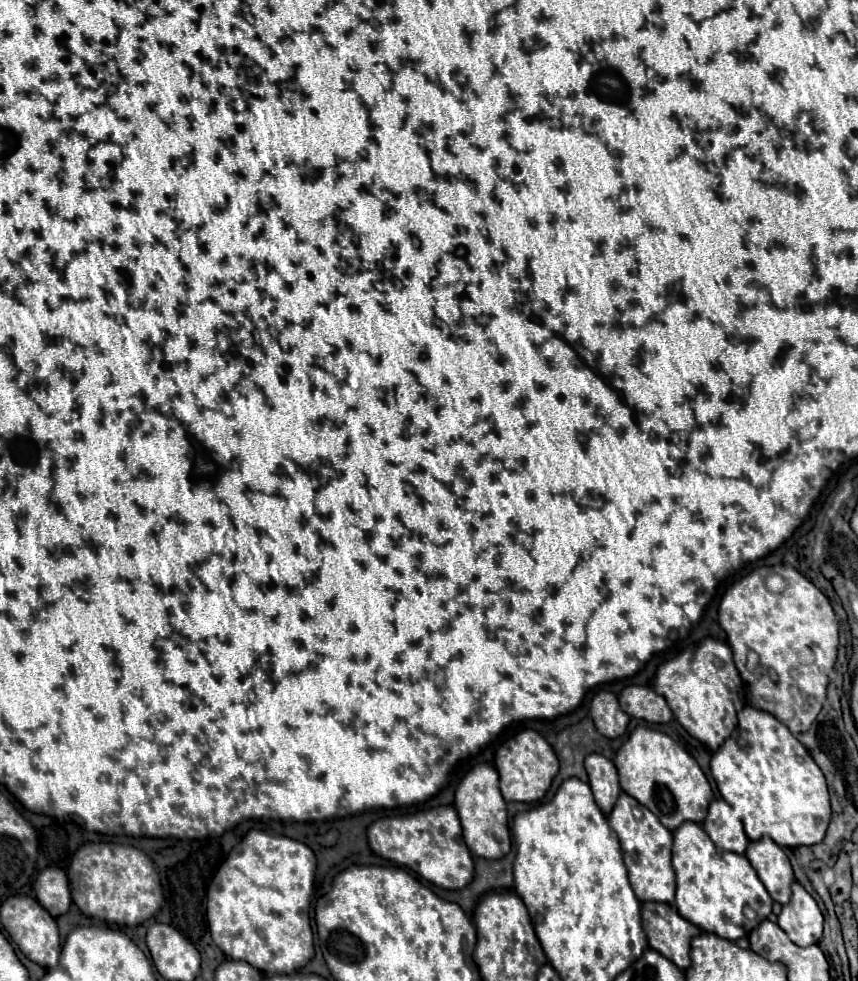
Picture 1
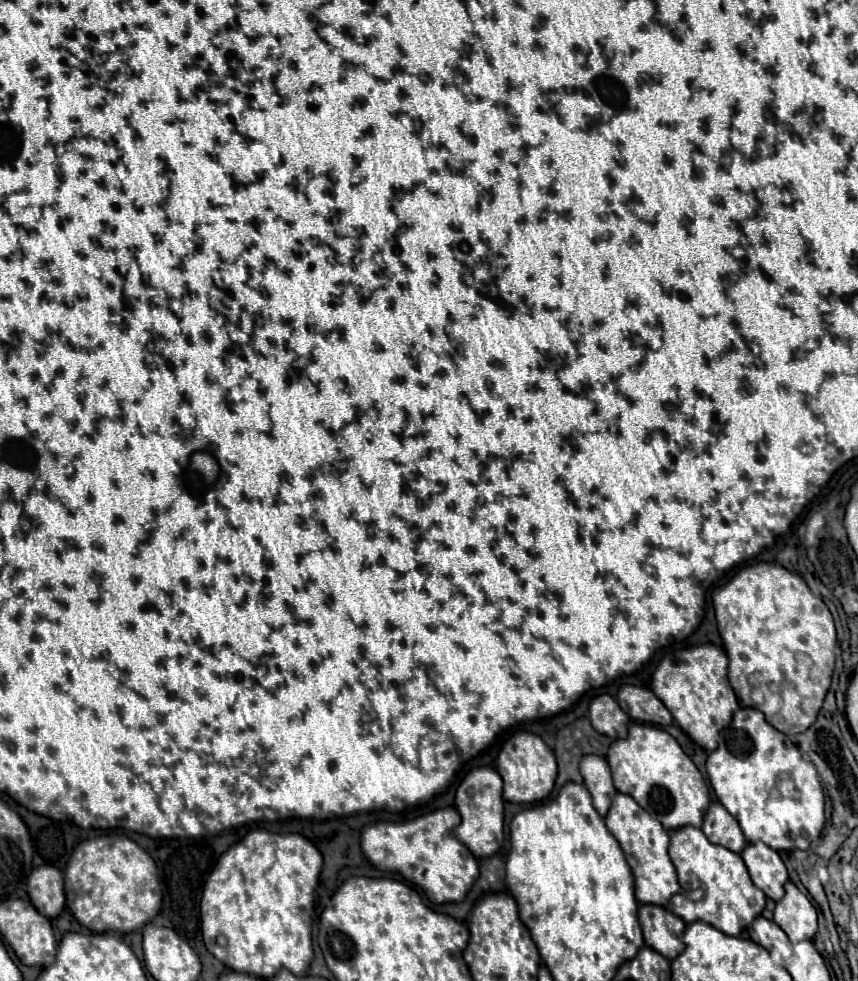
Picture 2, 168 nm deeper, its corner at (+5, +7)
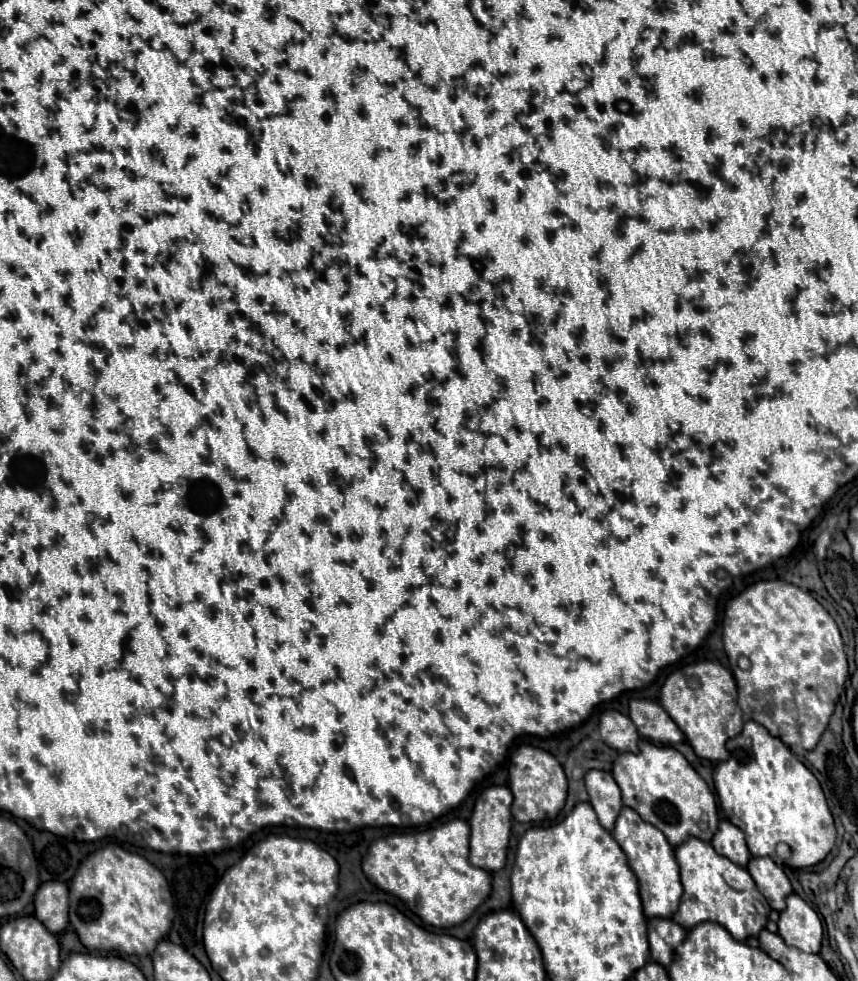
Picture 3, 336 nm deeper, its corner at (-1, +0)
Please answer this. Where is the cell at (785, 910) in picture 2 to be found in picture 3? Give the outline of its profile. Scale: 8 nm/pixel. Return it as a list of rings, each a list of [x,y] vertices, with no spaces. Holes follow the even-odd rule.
[[[791,893],[787,897],[787,909],[781,913],[777,925],[779,925],[779,935],[783,937],[783,941],[789,947],[797,947],[803,953],[819,953],[821,941],[823,941],[823,925],[821,925],[821,919],[819,919],[819,915],[799,895]]]

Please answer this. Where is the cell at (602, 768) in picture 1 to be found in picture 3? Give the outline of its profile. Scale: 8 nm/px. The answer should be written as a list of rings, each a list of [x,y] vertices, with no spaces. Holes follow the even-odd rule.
[[[593,769],[585,775],[585,787],[589,793],[589,803],[593,805],[599,823],[603,825],[603,829],[613,831],[615,819],[623,807],[621,791],[615,779],[611,777],[611,773]]]

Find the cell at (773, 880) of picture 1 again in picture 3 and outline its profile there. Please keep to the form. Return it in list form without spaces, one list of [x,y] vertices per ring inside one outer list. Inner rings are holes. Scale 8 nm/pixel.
[[[751,857],[747,871],[753,877],[757,889],[769,901],[771,909],[783,911],[785,899],[793,893],[791,883],[789,883],[787,875],[783,873],[783,869],[777,867],[771,857]]]

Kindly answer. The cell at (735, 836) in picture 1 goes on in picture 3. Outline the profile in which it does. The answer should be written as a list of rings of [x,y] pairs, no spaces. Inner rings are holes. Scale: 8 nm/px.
[[[723,819],[719,823],[719,829],[713,835],[711,845],[719,855],[729,857],[729,861],[733,861],[735,865],[741,865],[741,867],[745,867],[751,857],[747,843],[745,843],[745,835],[727,819]]]

